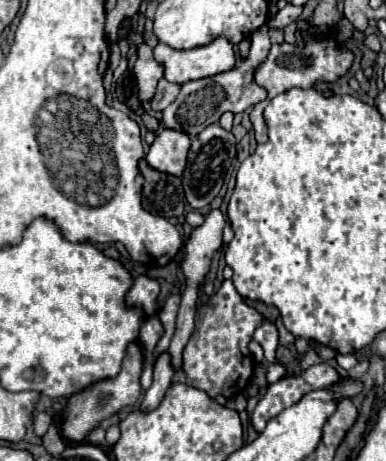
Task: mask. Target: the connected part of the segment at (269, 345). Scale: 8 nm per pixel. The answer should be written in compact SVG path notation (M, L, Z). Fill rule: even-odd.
M262 318L262 324L254 330L252 338L262 346L264 350L264 362L276 363L276 350L278 348L278 328L268 318Z

